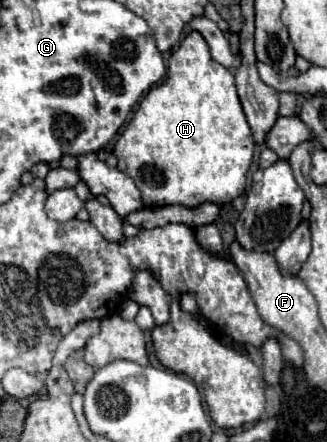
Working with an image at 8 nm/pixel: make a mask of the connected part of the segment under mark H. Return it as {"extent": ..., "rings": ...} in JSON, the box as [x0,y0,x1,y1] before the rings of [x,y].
{"extent":[114,31,254,207],"rings":[[[190,31],[168,61],[166,79],[146,93],[124,127],[114,145],[114,155],[118,159],[118,169],[136,181],[144,201],[198,207],[202,203],[224,205],[244,193],[254,149],[252,131],[236,93],[234,73],[210,57],[208,43],[198,31]]]}

